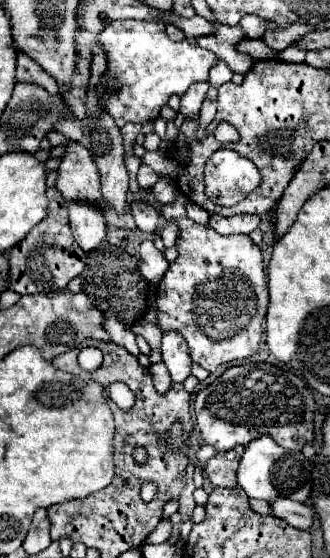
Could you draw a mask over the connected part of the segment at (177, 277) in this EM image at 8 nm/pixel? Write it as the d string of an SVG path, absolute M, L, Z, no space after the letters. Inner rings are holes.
M176 192L176 200L170 204L164 204L160 210L164 210L164 216L176 218L178 230L180 230L180 242L178 246L178 258L170 262L168 272L158 284L158 326L166 330L178 330L184 334L190 356L194 362L198 362L208 372L214 372L220 364L232 362L232 360L244 360L258 352L260 338L262 338L262 322L266 318L268 308L268 286L266 286L266 274L264 274L264 262L262 262L262 248L252 242L250 236L220 236L210 226L194 224L186 218L184 206L186 196L182 192Z

